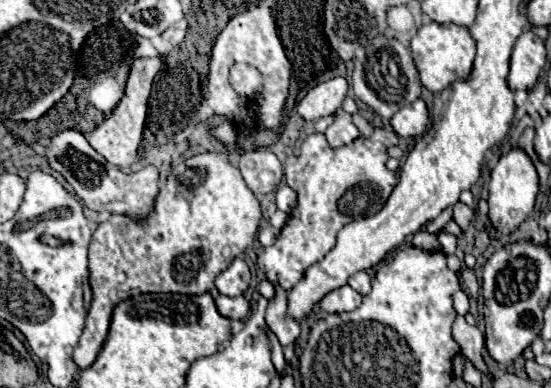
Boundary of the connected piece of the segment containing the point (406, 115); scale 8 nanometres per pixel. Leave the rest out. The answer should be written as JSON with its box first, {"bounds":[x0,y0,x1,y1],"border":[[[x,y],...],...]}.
{"bounds":[389,98,429,136],"border":[[[419,98],[407,106],[403,106],[401,110],[397,110],[391,118],[389,124],[395,130],[397,136],[421,136],[427,130],[427,120],[429,120],[429,110],[425,106],[425,102]]]}

